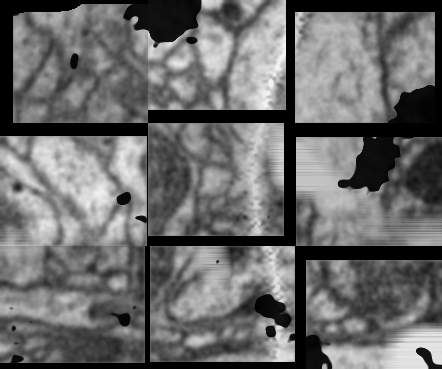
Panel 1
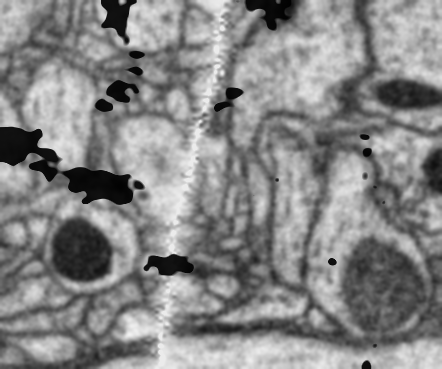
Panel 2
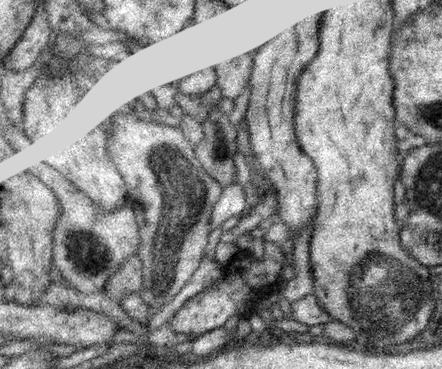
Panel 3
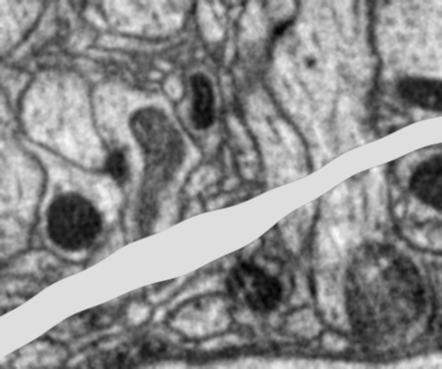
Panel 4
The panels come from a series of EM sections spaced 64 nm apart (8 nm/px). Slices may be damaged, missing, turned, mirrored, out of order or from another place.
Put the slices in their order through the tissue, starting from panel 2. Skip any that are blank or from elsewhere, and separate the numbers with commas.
2, 4, 3, 1

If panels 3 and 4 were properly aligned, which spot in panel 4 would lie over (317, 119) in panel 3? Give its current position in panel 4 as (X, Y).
(303, 88)

